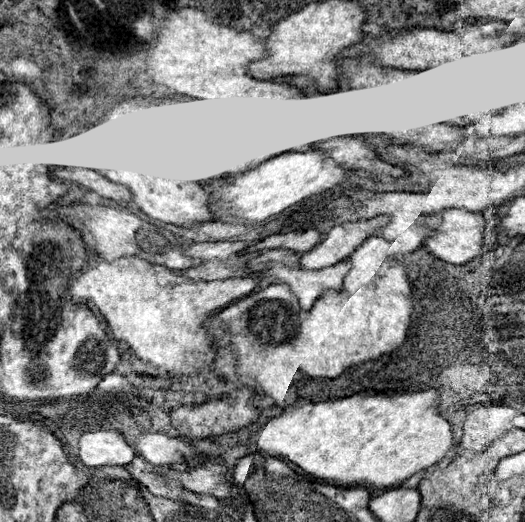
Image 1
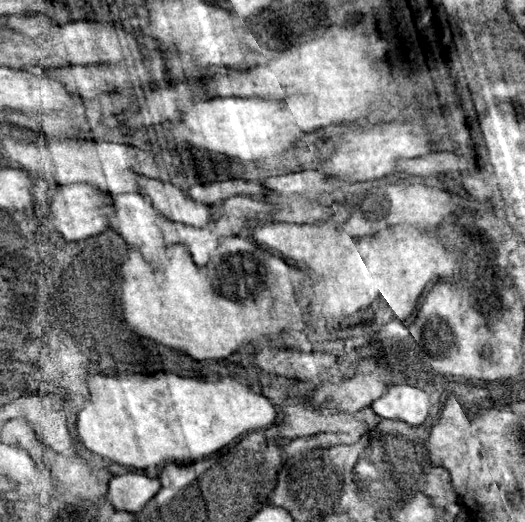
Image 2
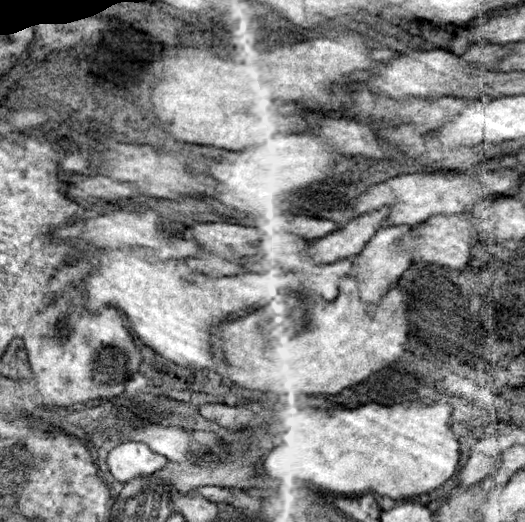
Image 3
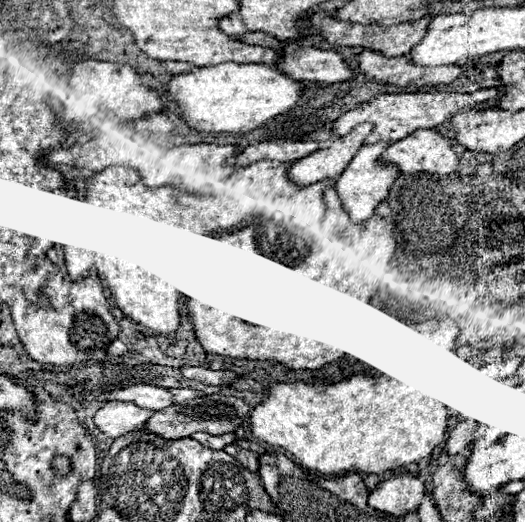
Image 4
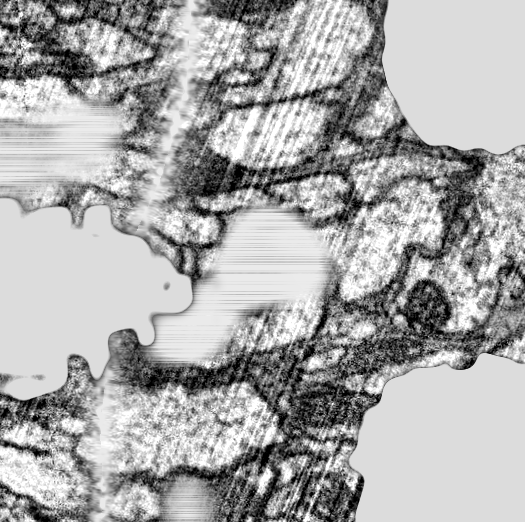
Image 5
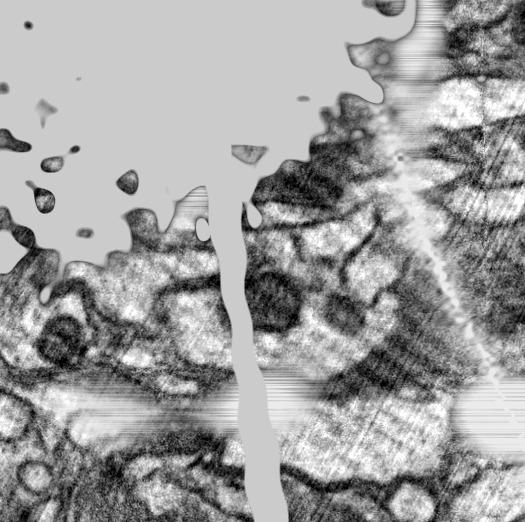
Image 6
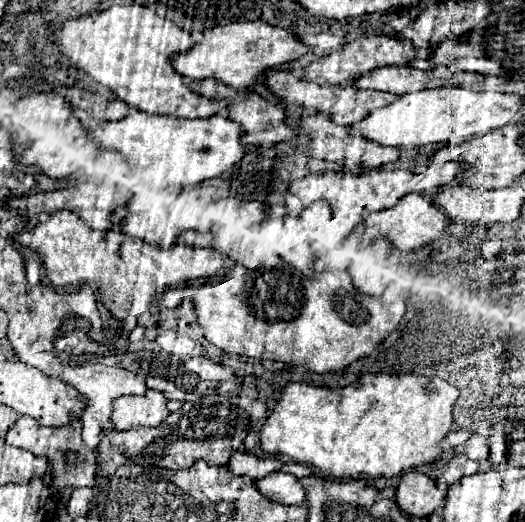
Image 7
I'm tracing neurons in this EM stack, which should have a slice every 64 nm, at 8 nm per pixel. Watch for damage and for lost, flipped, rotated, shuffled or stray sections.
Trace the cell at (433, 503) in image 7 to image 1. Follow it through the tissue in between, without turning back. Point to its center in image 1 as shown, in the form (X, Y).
(398, 507)

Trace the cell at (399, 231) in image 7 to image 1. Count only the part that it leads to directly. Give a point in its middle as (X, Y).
(462, 239)

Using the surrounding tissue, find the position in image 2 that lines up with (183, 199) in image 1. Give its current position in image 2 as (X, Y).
(344, 153)

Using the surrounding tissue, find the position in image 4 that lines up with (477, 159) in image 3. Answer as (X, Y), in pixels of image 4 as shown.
(462, 72)

